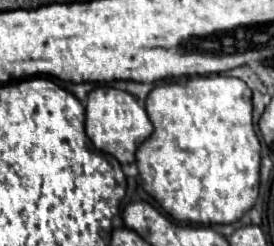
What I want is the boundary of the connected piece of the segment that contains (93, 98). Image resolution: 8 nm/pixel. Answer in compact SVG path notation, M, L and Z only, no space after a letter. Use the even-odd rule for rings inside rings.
M98 86L88 94L86 102L86 134L92 144L104 152L114 156L120 164L132 164L136 158L136 148L148 140L154 132L154 126L146 114L146 110L138 104L138 100L118 88Z

